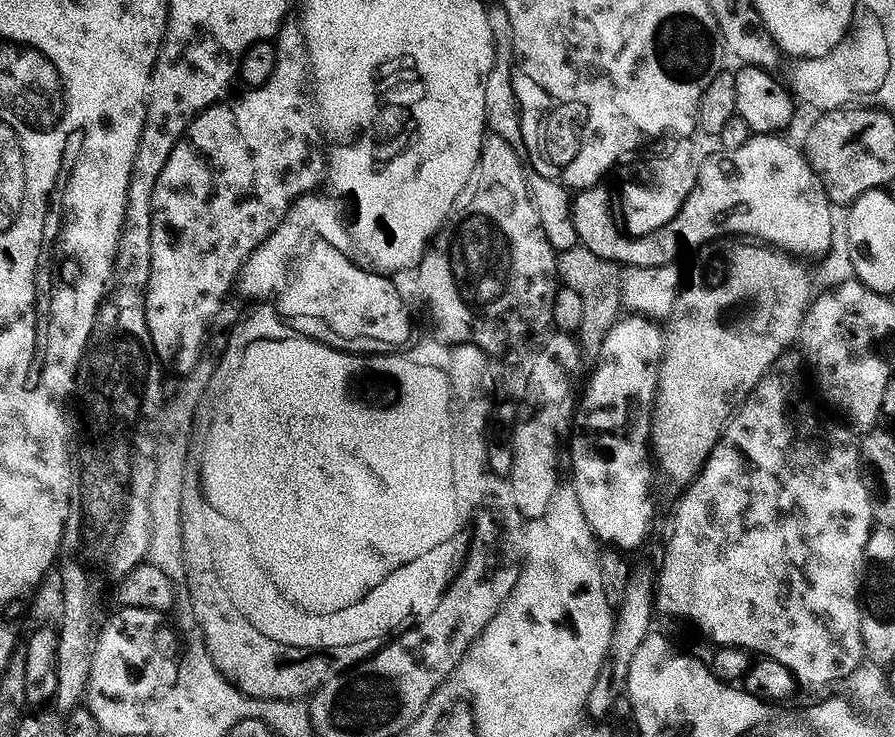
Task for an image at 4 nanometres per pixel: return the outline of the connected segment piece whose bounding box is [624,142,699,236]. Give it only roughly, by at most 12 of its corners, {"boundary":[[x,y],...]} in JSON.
{"boundary":[[688,142],[624,193],[632,236],[672,221],[697,182]]}

